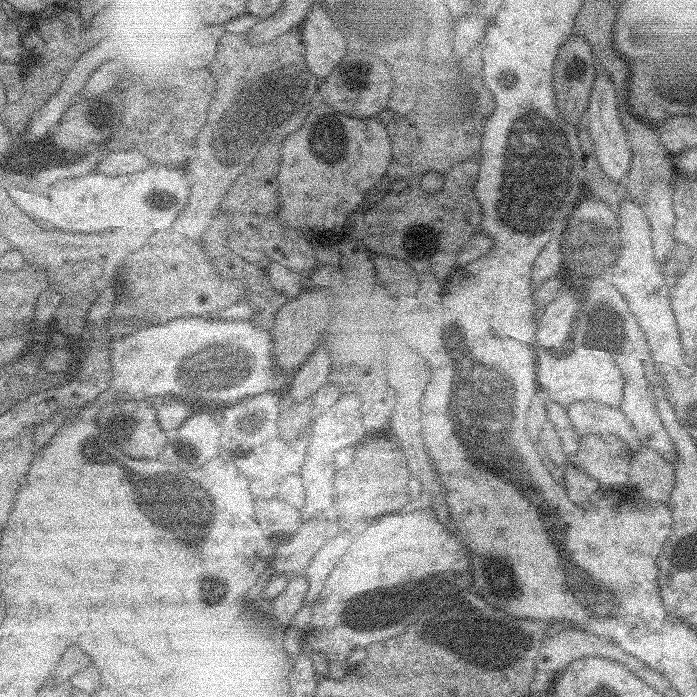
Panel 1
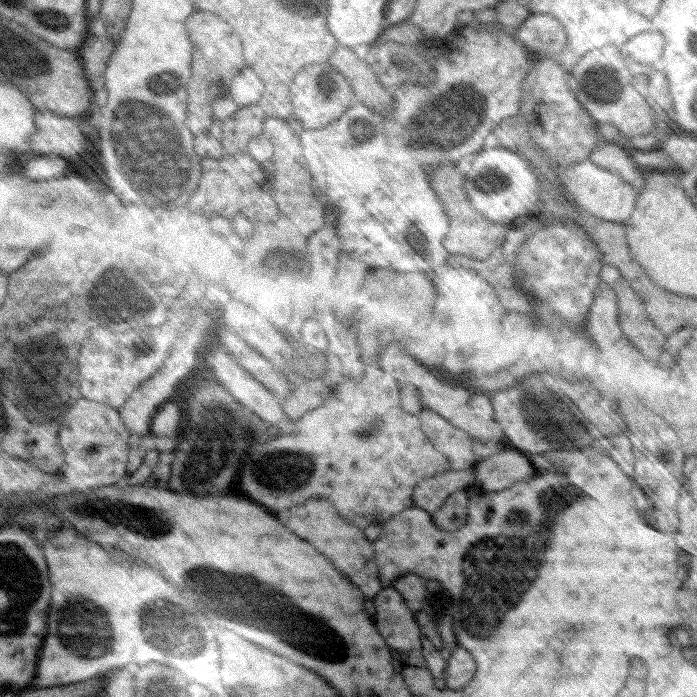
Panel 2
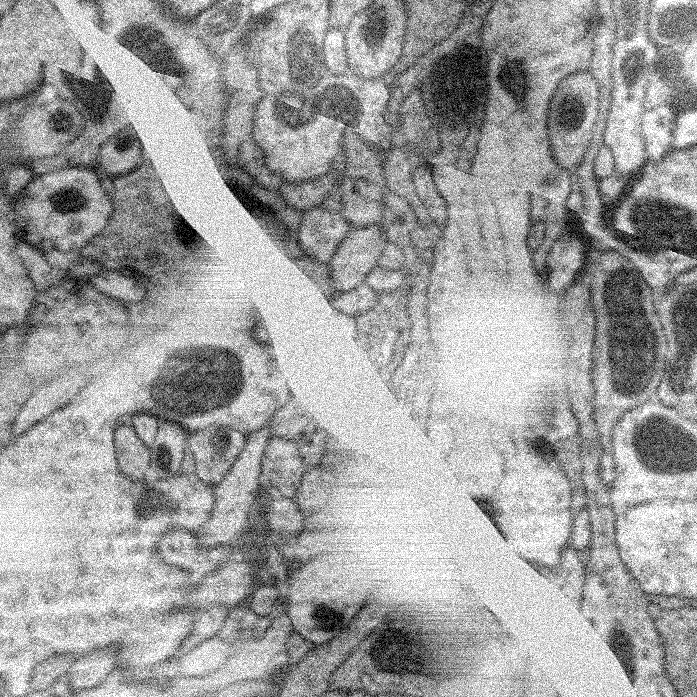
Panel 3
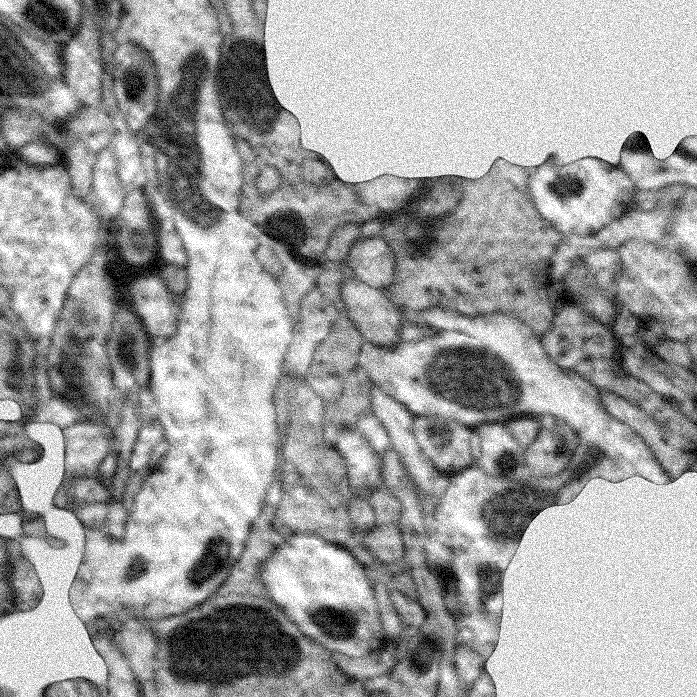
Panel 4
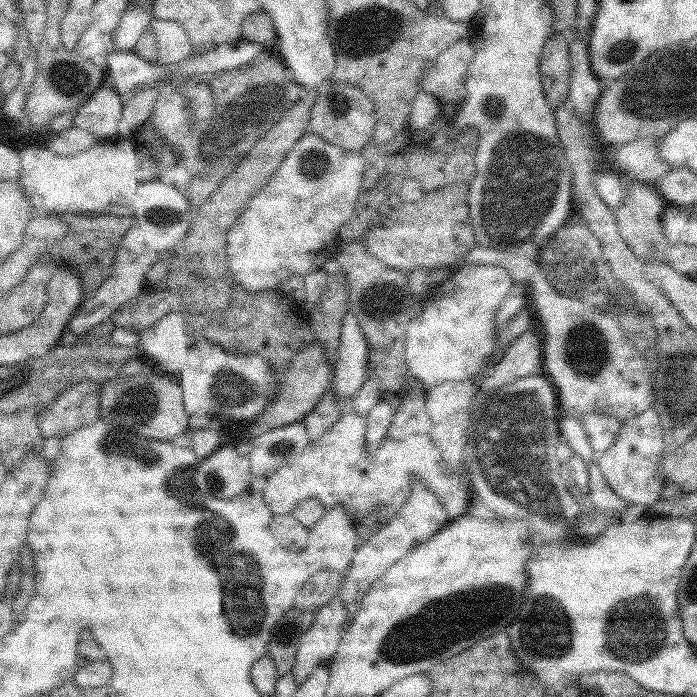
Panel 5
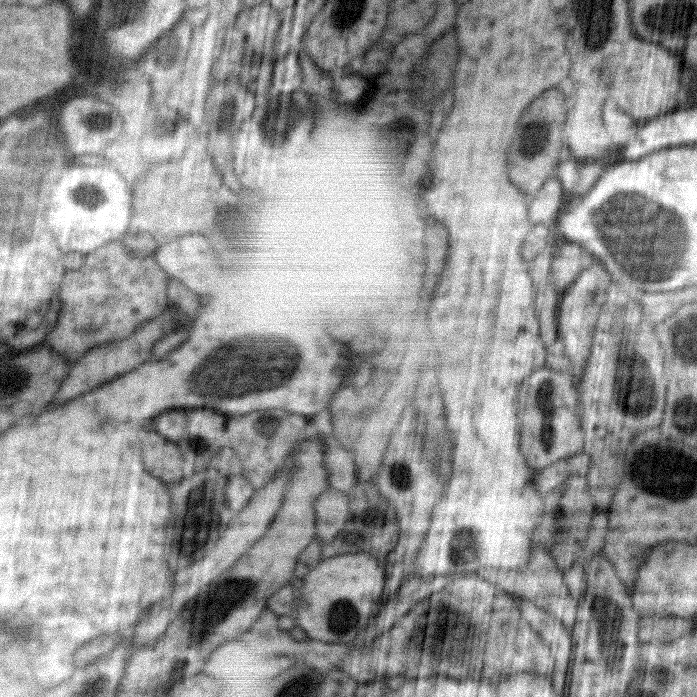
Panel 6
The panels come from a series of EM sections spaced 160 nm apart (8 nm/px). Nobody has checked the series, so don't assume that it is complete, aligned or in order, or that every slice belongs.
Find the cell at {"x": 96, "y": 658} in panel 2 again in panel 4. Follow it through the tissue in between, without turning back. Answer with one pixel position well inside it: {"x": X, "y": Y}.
{"x": 215, "y": 381}

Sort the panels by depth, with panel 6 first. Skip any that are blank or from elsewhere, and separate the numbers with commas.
6, 3, 4, 1, 5, 2

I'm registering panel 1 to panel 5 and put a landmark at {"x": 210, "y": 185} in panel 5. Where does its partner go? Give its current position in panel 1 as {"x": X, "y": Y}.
{"x": 228, "y": 168}

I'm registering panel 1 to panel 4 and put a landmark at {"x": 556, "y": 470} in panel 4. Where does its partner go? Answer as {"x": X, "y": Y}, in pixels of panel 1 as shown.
{"x": 132, "y": 457}

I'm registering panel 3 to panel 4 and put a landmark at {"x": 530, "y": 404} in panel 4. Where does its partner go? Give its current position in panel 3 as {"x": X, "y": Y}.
{"x": 146, "y": 400}

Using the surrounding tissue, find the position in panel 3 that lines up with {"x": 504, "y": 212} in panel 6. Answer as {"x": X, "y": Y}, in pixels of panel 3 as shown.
{"x": 503, "y": 193}

